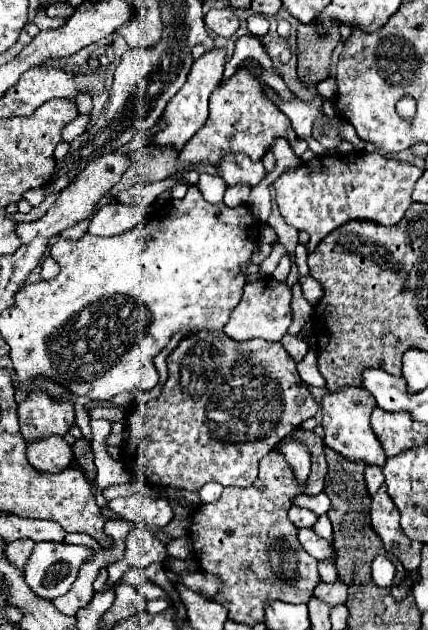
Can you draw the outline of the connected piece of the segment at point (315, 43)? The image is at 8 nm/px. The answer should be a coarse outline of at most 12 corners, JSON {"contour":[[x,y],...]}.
{"contour":[[316,24],[298,26],[298,78],[312,88],[328,78],[340,40],[312,36]]}

